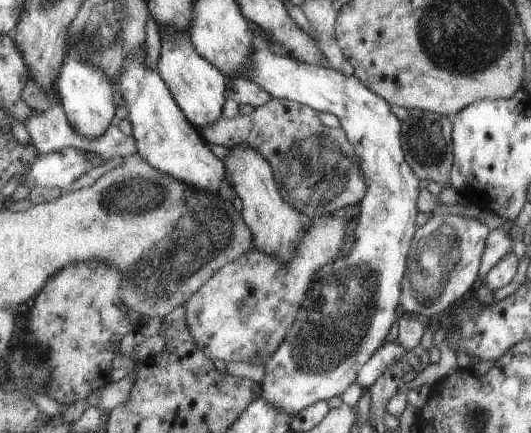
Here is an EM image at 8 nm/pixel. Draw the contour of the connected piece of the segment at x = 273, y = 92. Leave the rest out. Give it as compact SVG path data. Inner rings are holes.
M261 35L254 37L254 39L252 39L252 55L250 55L246 67L244 67L242 71L238 71L236 78L247 79L248 81L256 83L256 85L260 85L271 98L291 100L292 102L306 105L318 113L322 111L334 114L340 120L341 127L347 133L347 138L350 139L354 151L358 154L368 185L368 194L363 198L363 201L360 204L361 211L358 227L354 229L354 237L356 237L356 240L352 245L352 249L350 249L350 255L344 257L338 256L336 261L330 261L328 265L324 265L324 267L315 275L314 283L312 283L311 288L307 291L307 296L304 297L304 305L300 305L299 312L296 313L295 324L290 327L290 331L288 331L288 335L279 349L276 349L274 355L265 363L266 375L264 375L264 379L261 381L262 399L266 399L268 403L272 403L278 411L284 411L286 415L292 415L292 417L294 417L296 413L300 413L302 409L307 408L312 405L312 403L318 402L319 400L328 401L332 397L342 395L342 393L354 383L354 379L359 376L360 369L375 356L377 353L376 349L378 349L378 347L383 348L384 341L386 341L386 335L390 333L390 329L392 329L392 325L394 325L394 321L396 321L396 307L398 307L398 303L402 300L402 297L400 296L400 283L402 283L402 277L406 276L407 256L411 250L415 232L418 229L416 226L416 219L418 216L418 211L416 211L416 199L418 199L418 193L420 193L421 189L420 181L418 181L419 178L416 177L415 171L412 170L410 163L404 161L405 154L403 147L400 147L400 133L402 133L402 131L400 131L401 120L390 111L390 105L388 105L382 97L373 93L368 86L360 81L360 79L356 79L355 74L346 76L334 68L308 65L308 63L303 63L291 56L282 57L282 55L276 55L271 49L272 46L273 42L269 38L262 37Z

